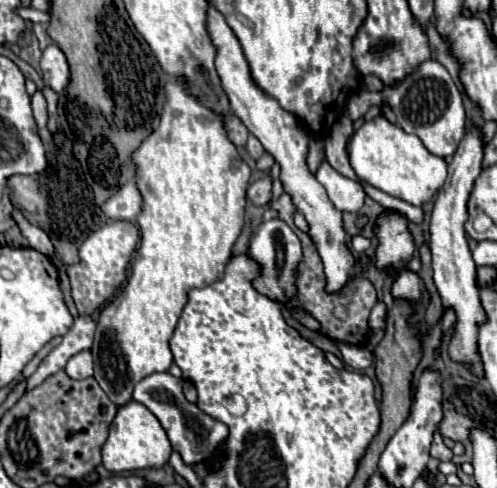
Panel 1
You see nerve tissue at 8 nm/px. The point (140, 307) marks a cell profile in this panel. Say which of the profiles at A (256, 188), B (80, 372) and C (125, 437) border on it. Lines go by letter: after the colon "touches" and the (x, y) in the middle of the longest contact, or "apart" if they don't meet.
A: touches (246, 188)
B: touches (93, 362)
C: touches (125, 403)

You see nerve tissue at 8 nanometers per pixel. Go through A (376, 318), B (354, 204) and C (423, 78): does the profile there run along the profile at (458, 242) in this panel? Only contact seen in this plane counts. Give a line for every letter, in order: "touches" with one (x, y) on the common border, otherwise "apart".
A: apart
B: apart
C: touches (460, 141)

